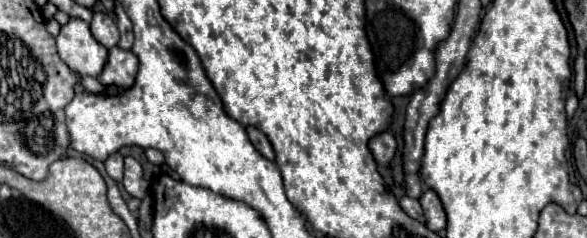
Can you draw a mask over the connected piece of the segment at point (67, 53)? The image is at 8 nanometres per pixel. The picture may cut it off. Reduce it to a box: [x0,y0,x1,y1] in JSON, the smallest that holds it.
[57,17,107,77]

